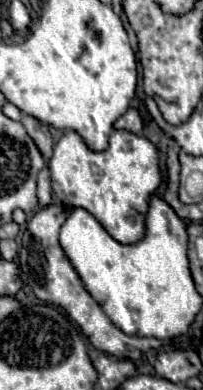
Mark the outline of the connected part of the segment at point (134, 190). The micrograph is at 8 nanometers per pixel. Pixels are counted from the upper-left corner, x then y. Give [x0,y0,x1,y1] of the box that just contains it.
[49,130,161,244]

